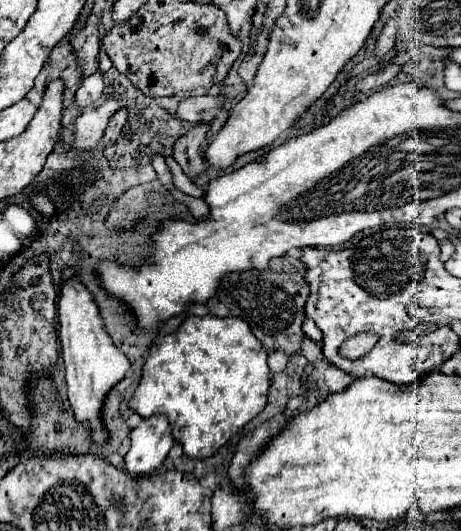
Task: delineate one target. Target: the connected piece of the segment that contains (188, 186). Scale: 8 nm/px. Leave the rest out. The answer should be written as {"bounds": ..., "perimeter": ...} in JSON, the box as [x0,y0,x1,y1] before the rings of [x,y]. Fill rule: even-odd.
{"bounds":[165,156,204,199],"perimeter":[[[172,156],[166,157],[165,161],[171,170],[173,182],[177,189],[196,198],[202,199],[204,197],[204,190],[191,182]]]}

